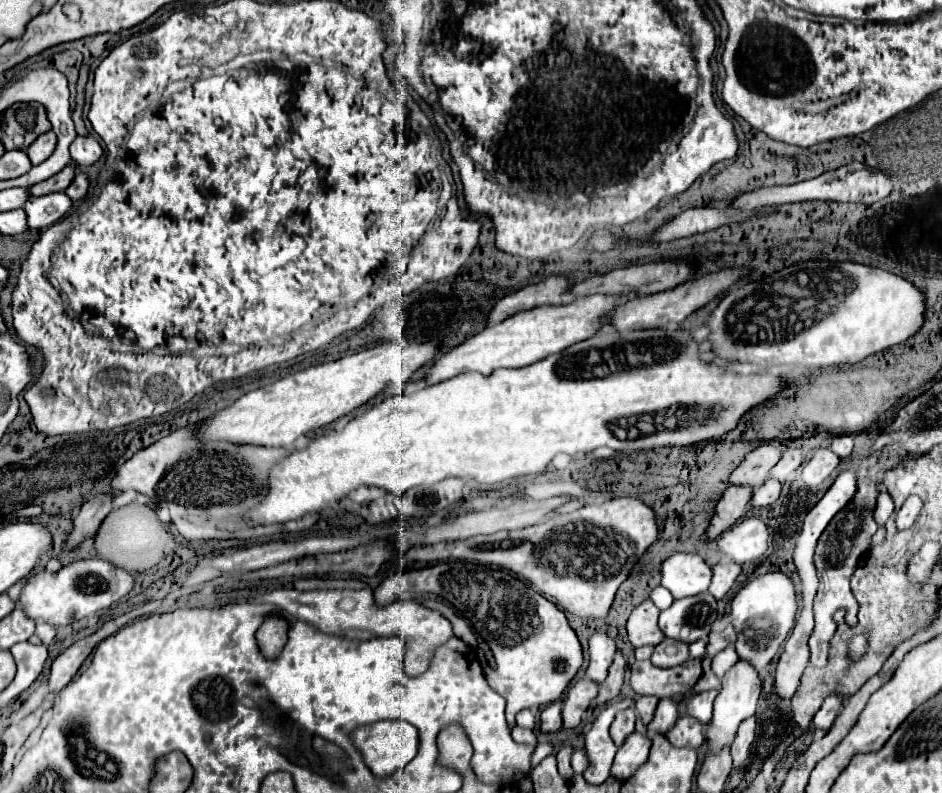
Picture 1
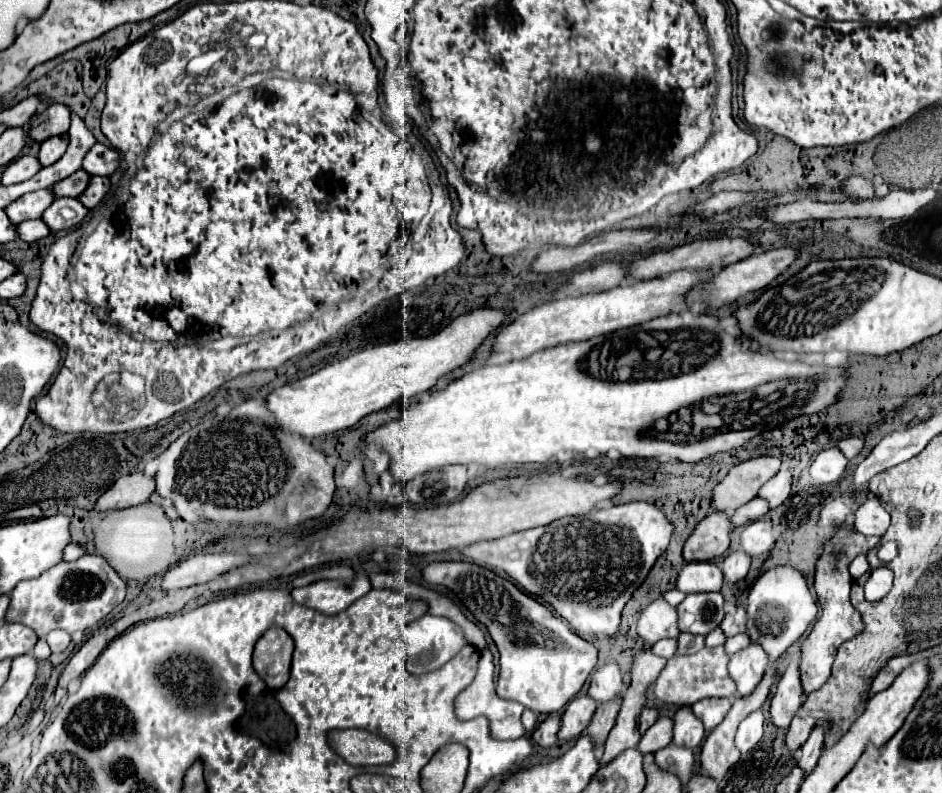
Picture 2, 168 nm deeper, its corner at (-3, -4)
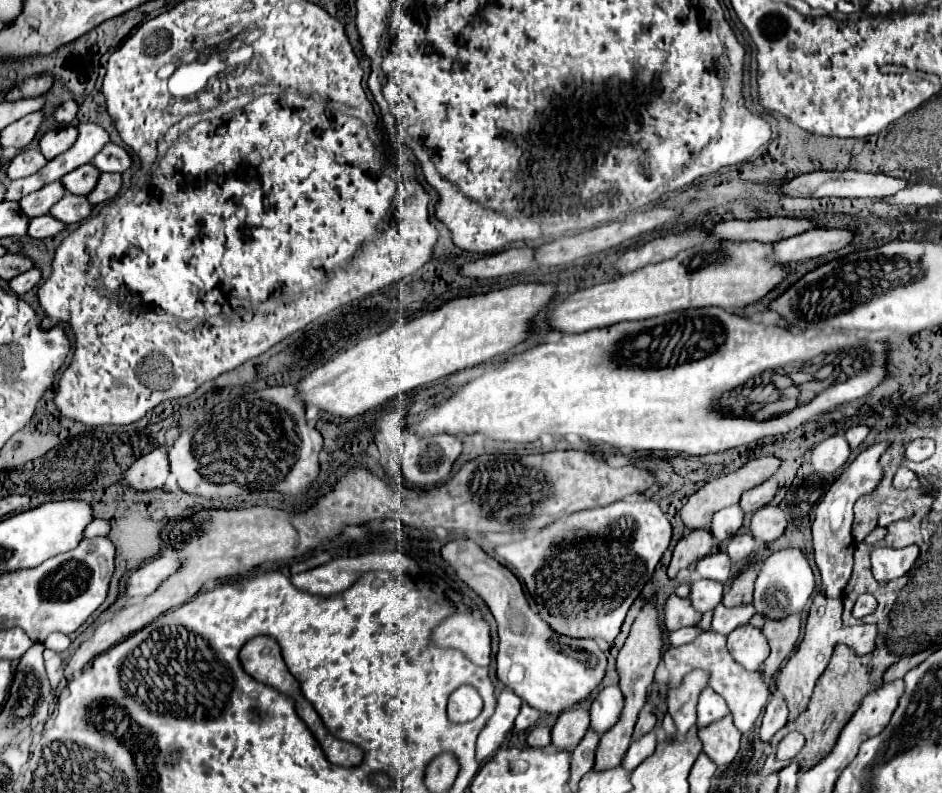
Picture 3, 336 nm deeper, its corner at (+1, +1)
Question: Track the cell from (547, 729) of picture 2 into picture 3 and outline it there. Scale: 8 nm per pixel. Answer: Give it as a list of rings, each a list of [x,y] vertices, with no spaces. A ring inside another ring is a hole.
[[[535,727],[529,733],[529,747],[547,747],[551,743],[551,731],[547,727]]]

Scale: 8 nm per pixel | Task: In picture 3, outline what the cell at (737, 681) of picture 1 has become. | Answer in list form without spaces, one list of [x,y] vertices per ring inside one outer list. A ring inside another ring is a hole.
[[[739,625],[727,637],[727,649],[737,663],[747,667],[749,671],[757,671],[769,655],[767,637],[759,627]]]

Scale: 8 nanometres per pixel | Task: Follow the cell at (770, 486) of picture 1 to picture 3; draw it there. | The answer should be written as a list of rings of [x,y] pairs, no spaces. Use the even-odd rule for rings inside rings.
[[[731,505],[713,515],[709,531],[717,541],[725,541],[727,537],[735,535],[741,525],[743,525],[743,511],[739,505]]]

